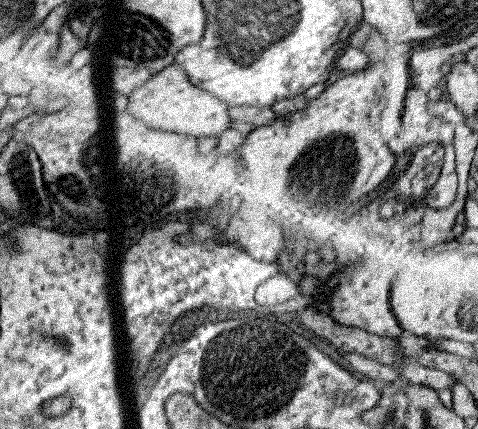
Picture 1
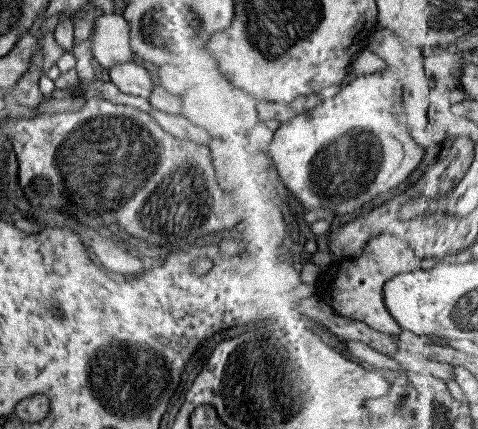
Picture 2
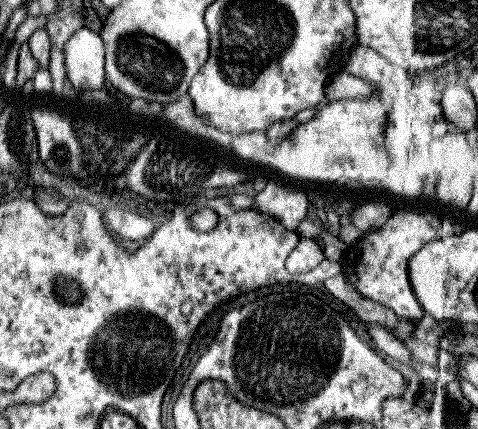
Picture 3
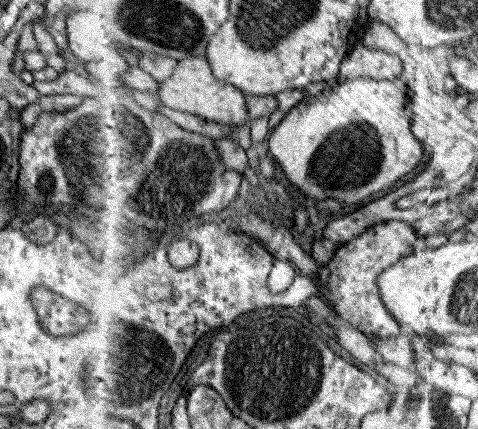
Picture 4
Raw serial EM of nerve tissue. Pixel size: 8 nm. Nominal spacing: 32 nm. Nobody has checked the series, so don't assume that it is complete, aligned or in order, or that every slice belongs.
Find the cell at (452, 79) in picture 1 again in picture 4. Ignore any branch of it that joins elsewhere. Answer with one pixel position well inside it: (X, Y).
(471, 78)

